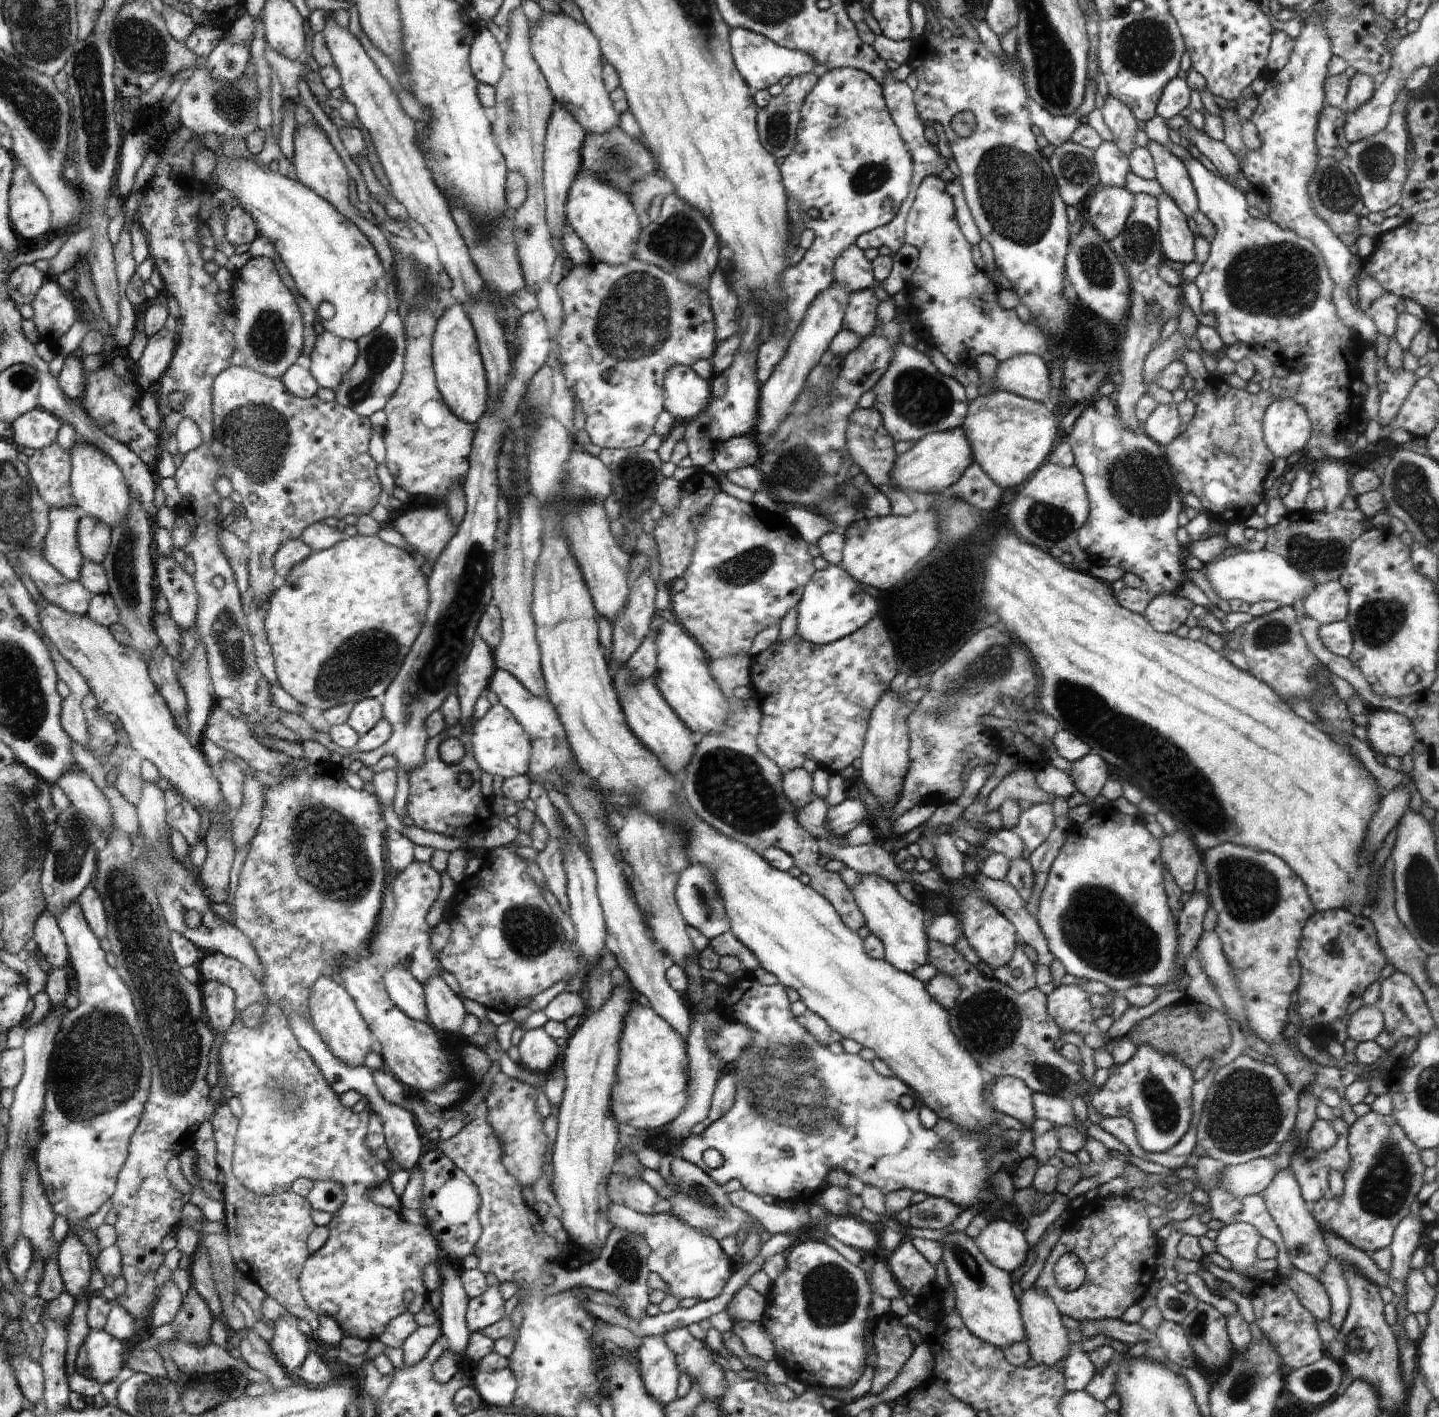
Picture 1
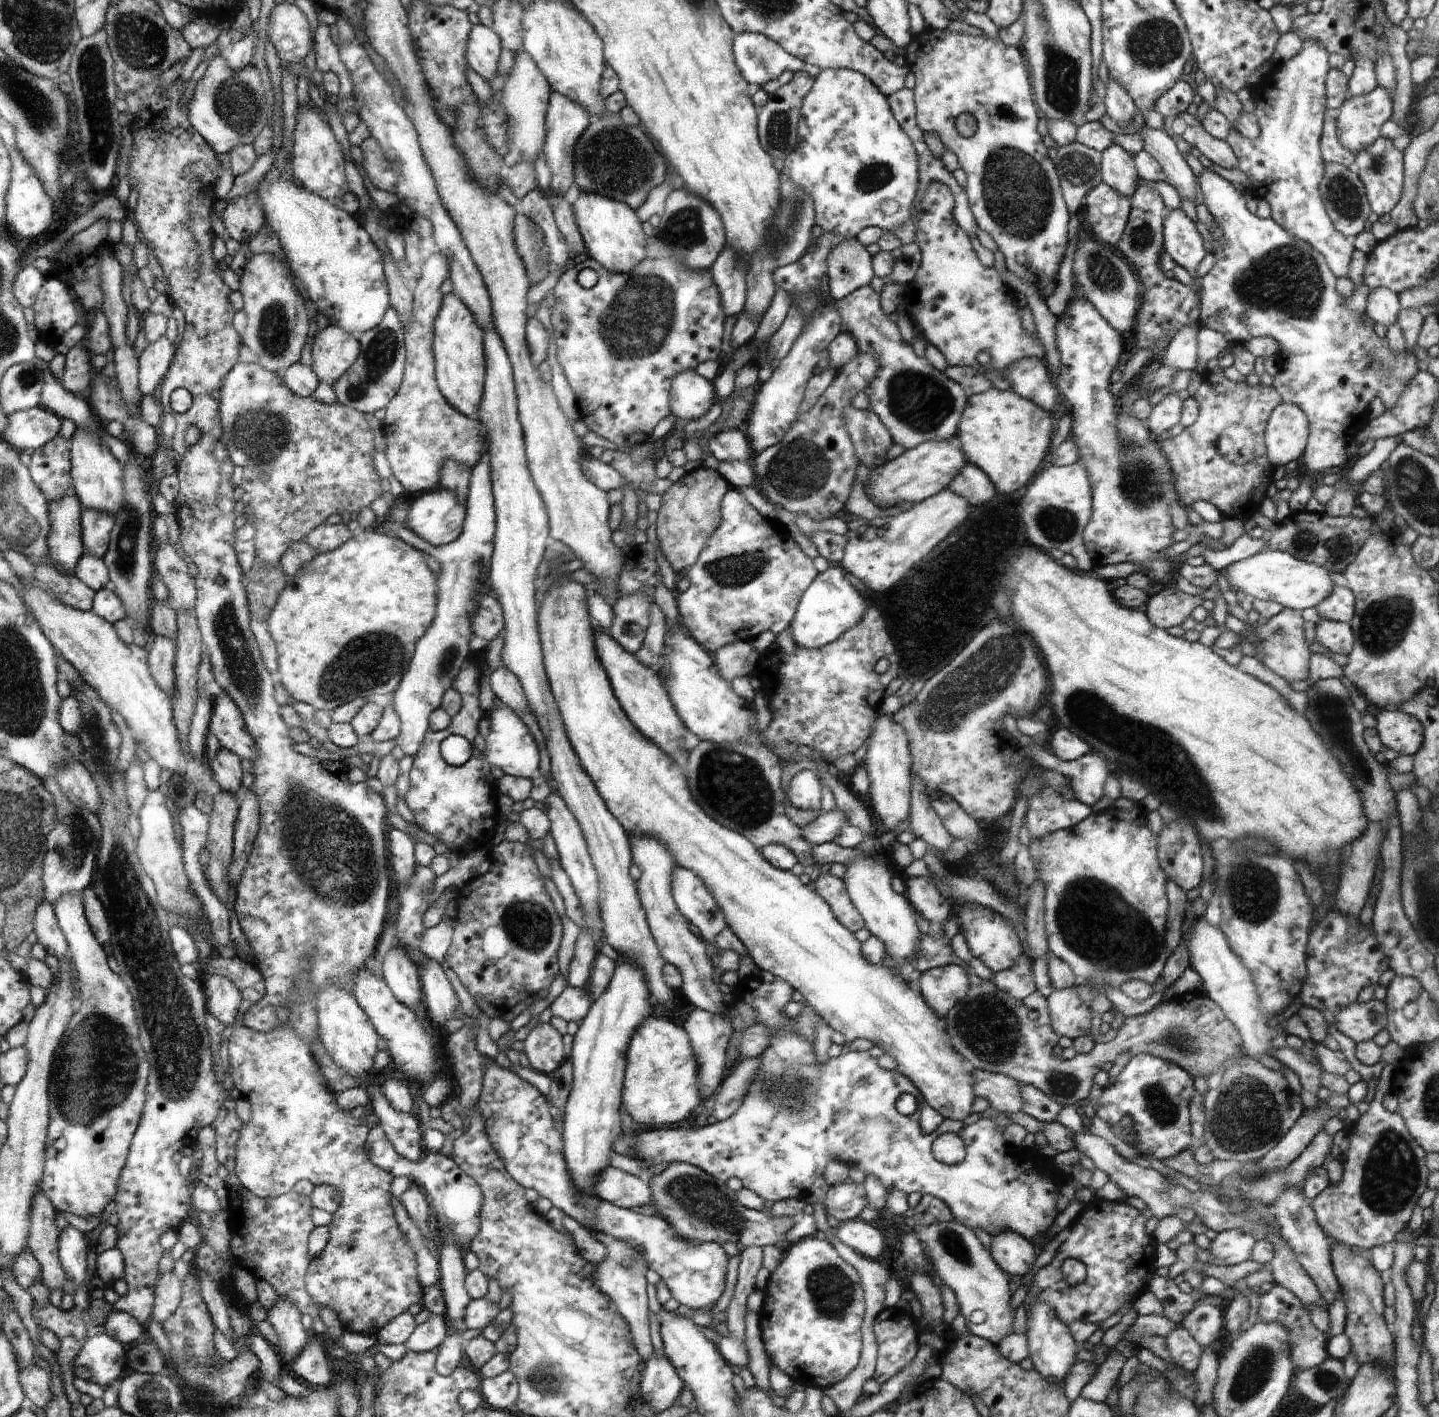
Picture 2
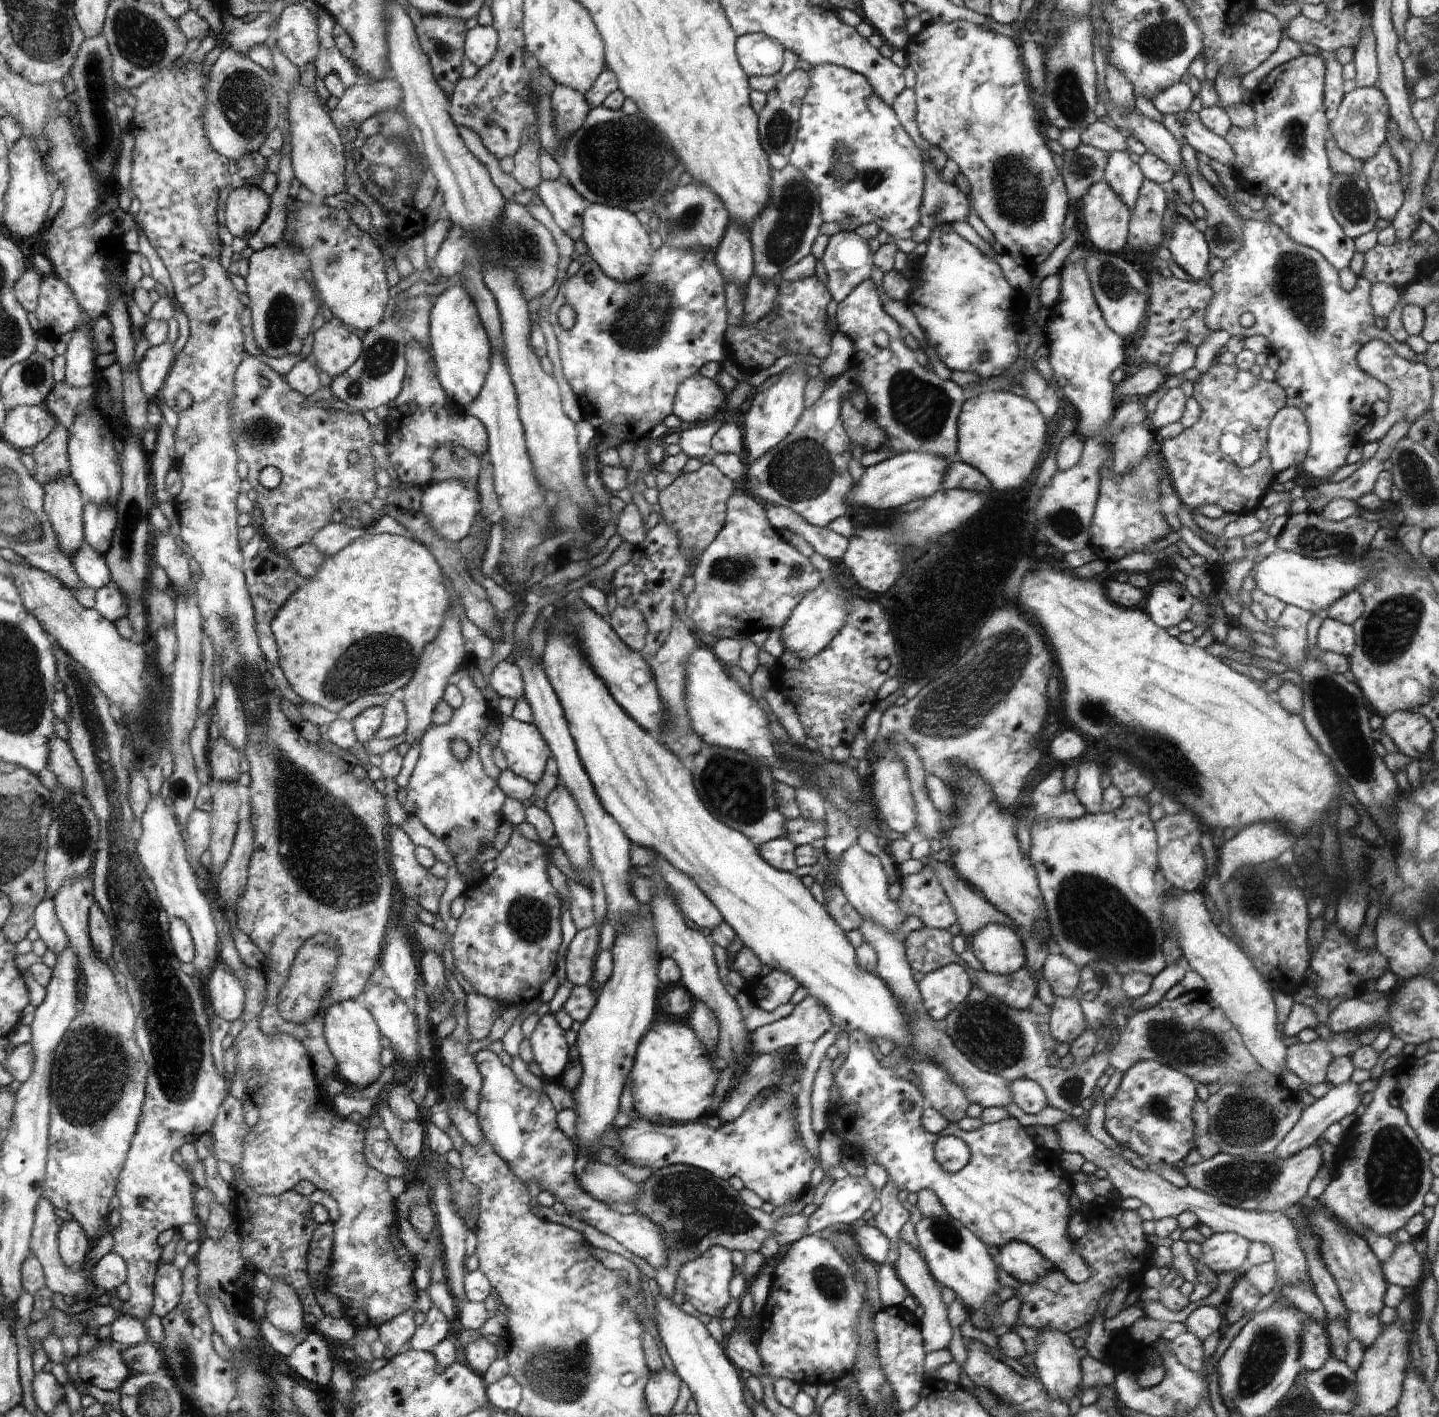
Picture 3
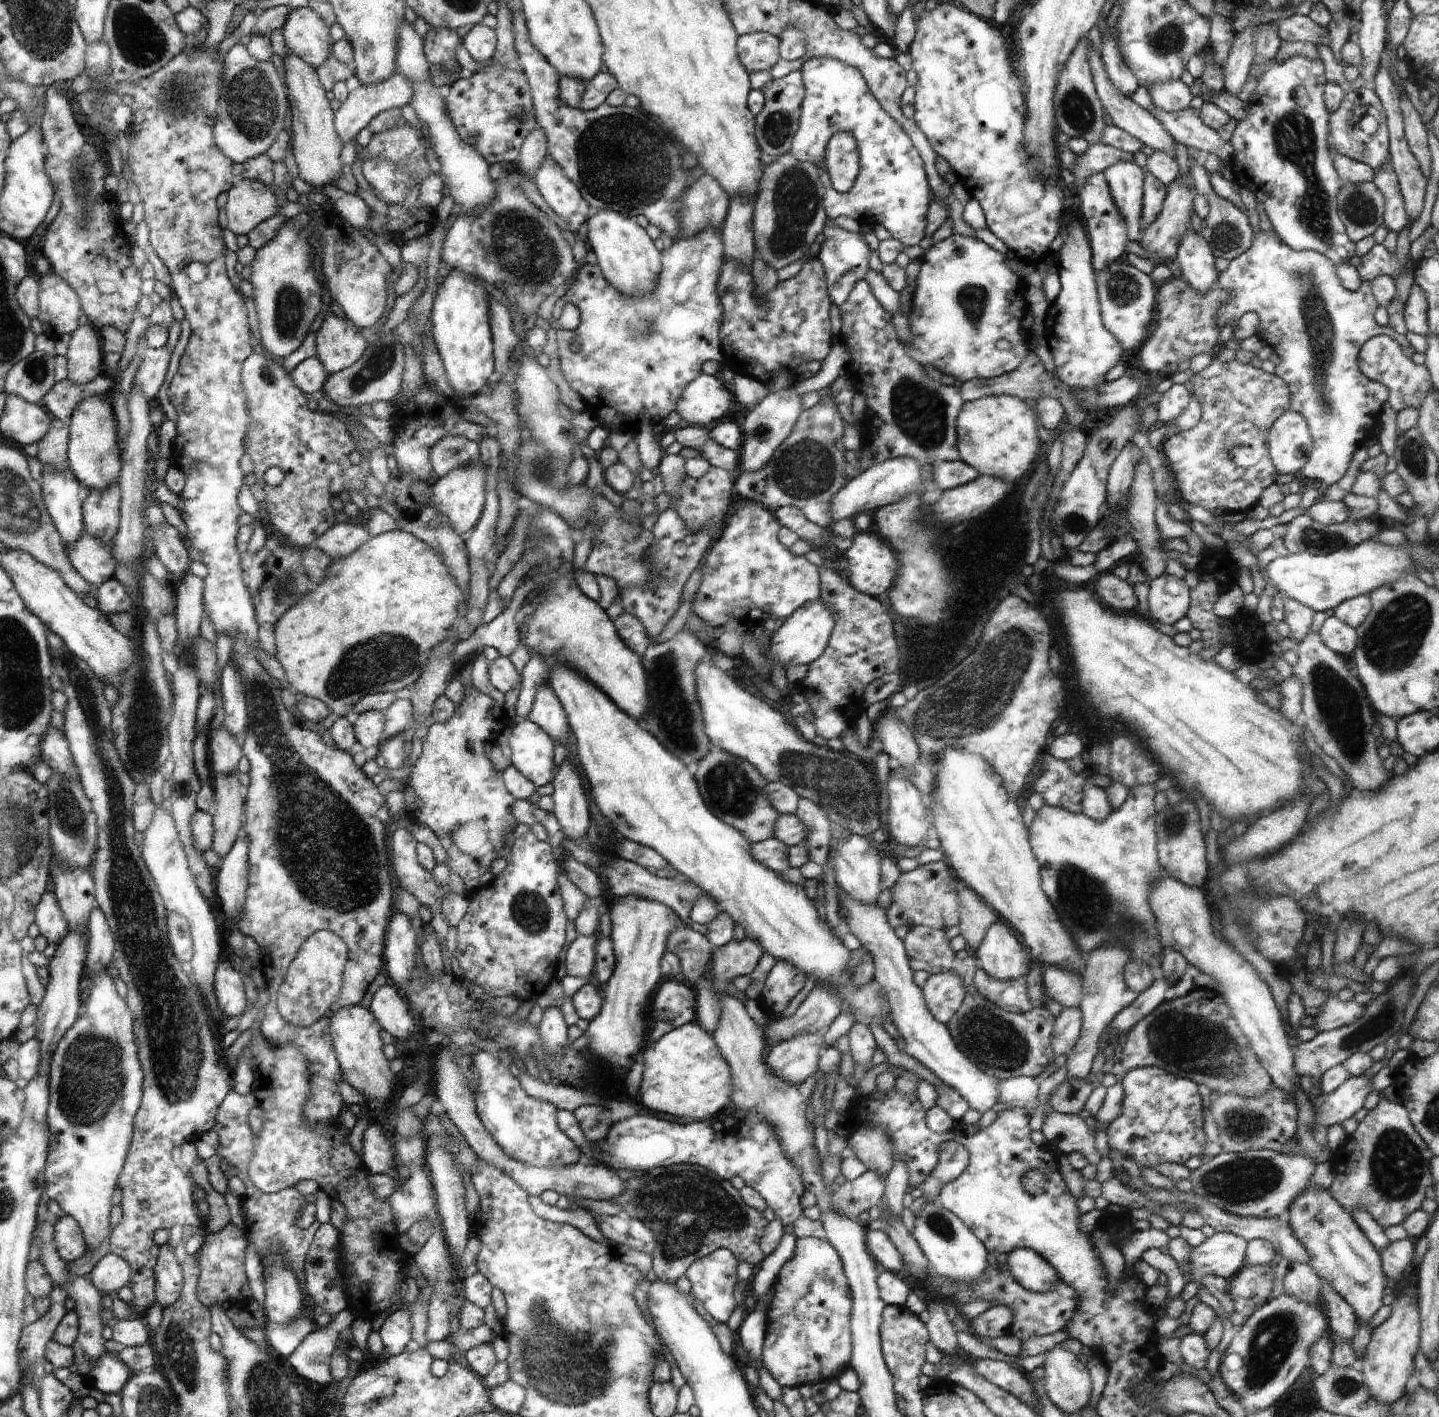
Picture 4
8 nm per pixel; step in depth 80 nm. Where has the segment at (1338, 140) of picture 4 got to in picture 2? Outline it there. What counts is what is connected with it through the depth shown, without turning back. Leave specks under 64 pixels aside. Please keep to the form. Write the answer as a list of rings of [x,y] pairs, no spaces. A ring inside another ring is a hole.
[[[1380,85],[1367,93],[1348,97],[1335,120],[1340,144],[1357,155],[1380,137],[1380,127],[1392,116],[1392,95]]]

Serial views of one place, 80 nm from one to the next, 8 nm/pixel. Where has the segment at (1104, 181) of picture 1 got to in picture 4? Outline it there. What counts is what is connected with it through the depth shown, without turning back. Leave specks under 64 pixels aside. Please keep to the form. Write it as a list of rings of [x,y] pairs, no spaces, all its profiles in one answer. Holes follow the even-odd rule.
[[[1117,162],[1103,173],[1117,212],[1125,221],[1127,240],[1139,241],[1143,237],[1144,170],[1134,162]]]

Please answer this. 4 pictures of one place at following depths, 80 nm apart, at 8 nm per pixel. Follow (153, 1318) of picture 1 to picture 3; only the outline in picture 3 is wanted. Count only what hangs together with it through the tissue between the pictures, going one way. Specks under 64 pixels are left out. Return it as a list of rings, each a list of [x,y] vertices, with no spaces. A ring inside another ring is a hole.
[[[161,1262],[154,1281],[153,1313],[161,1318],[176,1308],[183,1289],[183,1273],[174,1263]]]

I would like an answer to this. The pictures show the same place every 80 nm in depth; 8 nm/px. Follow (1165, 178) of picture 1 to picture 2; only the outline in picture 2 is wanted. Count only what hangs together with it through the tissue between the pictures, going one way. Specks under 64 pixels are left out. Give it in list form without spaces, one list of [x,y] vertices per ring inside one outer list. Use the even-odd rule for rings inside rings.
[[[1144,124],[1141,128],[1143,149],[1151,154],[1166,173],[1166,180],[1182,197],[1194,200],[1197,177],[1186,163],[1186,159],[1178,150],[1175,140],[1162,129],[1152,129]]]

